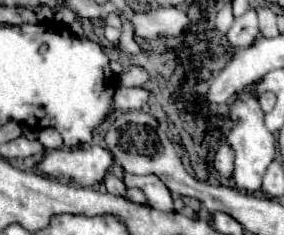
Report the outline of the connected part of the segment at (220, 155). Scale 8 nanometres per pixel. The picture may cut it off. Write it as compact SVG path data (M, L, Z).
M220 140L220 146L218 146L218 152L216 152L216 158L214 158L214 168L222 174L222 176L232 176L232 168L234 168L234 152L232 148L228 148L224 144L224 140Z

